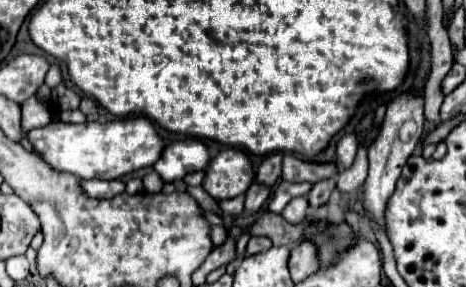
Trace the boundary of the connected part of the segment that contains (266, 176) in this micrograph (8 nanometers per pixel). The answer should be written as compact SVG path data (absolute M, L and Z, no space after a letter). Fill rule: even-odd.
M271 153L263 159L263 163L257 169L255 181L273 187L275 181L281 177L281 161L283 161L283 153Z

